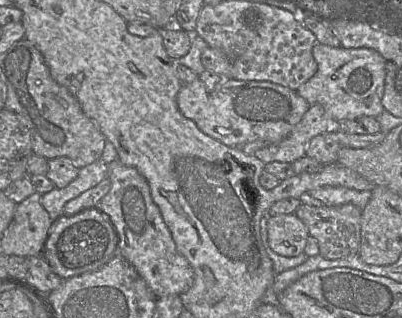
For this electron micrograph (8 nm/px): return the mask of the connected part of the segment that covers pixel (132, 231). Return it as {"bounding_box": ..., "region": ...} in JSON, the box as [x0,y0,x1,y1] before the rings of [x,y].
{"bounding_box":[97,159,194,298],"region":[[[119,159],[108,165],[107,177],[111,188],[97,205],[117,233],[117,254],[135,268],[157,298],[185,293],[194,282],[194,270],[177,251],[171,232],[152,200],[147,180],[137,169],[125,165]]]}

